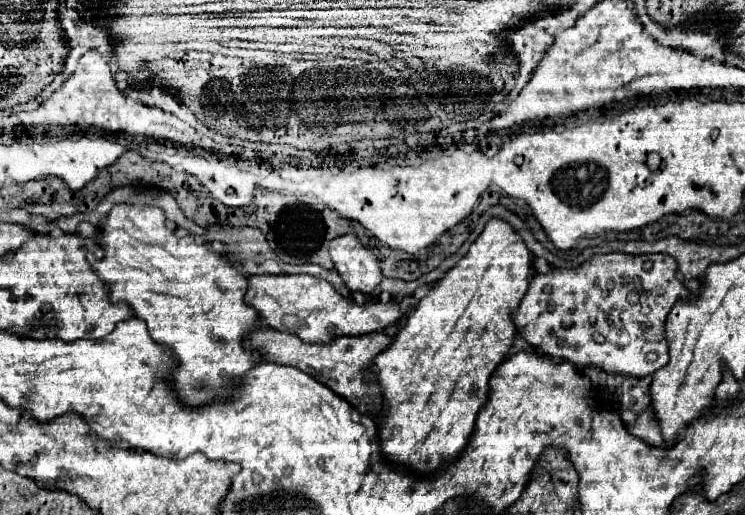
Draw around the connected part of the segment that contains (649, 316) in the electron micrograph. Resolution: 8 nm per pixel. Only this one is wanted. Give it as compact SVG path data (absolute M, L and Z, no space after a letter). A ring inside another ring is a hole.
M612 251L612 253L604 253L604 255L592 255L588 261L584 261L582 265L574 267L574 269L550 269L544 275L536 275L530 281L530 289L526 293L526 297L522 299L520 307L514 313L514 323L518 327L518 333L534 347L538 347L542 353L558 357L558 359L566 359L572 361L578 367L598 367L606 373L612 375L630 375L630 377L648 377L654 371L658 371L660 367L664 367L668 363L668 347L666 347L666 339L664 339L664 321L668 311L672 309L672 305L680 299L680 297L688 297L686 287L678 281L676 277L676 261L670 255L664 253L650 253L650 255L628 255L628 253L620 253L620 251ZM610 331L616 331L616 337L610 339ZM648 353L656 353L656 361L648 361Z

